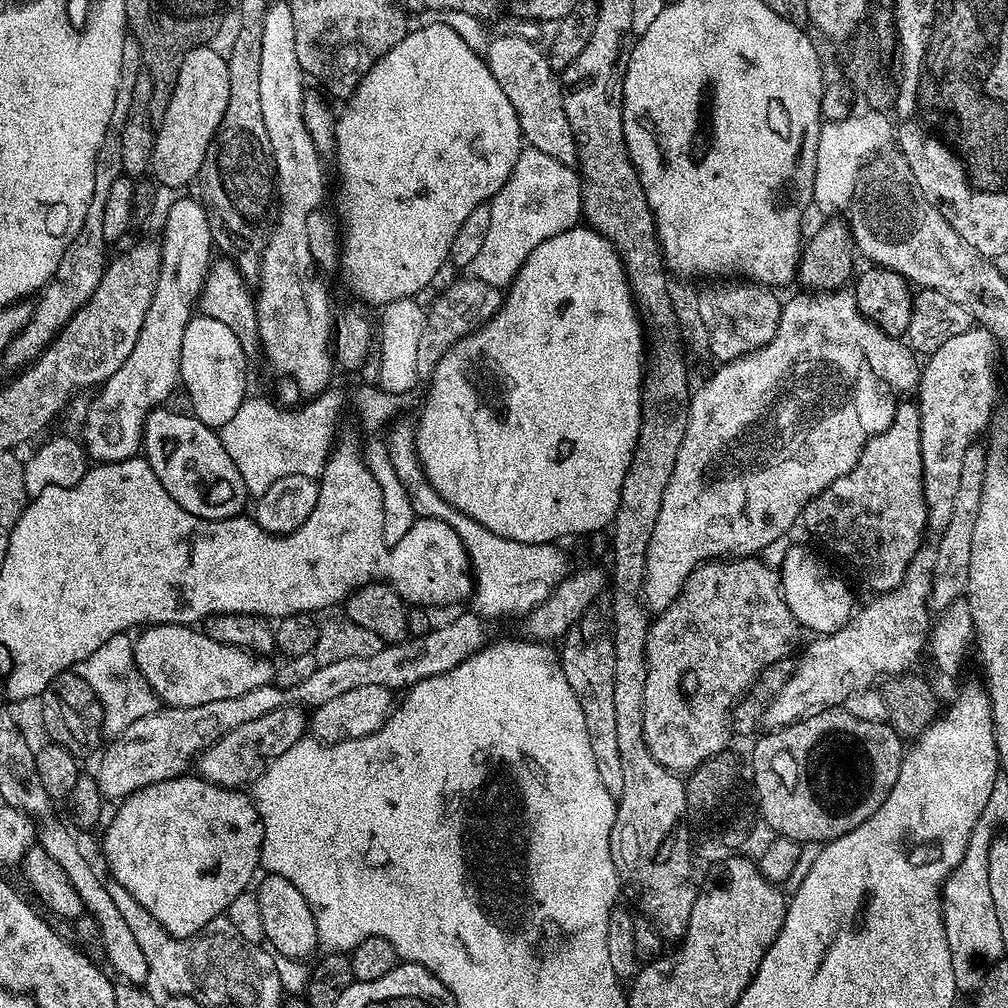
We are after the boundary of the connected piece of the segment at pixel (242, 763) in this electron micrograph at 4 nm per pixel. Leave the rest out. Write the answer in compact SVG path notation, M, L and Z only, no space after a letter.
M299 706L270 710L270 714L262 714L262 718L242 722L238 730L230 730L226 735L218 737L209 748L204 749L198 760L199 775L220 788L240 790L251 786L268 768L268 764L274 762L274 758L286 754L290 746L305 739L309 724L305 709Z

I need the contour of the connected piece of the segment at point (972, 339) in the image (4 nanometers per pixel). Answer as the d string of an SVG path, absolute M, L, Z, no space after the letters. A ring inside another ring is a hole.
M973 326L962 334L950 338L938 346L938 350L927 353L918 381L918 407L922 430L922 474L924 475L924 497L928 507L928 526L939 534L950 526L950 514L954 511L954 497L958 495L958 478L962 475L962 454L977 439L976 435L989 427L992 407L996 404L996 340L989 328Z

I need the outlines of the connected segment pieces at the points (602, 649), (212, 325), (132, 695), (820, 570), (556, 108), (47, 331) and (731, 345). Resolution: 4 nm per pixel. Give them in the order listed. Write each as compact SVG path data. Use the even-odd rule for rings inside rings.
M581 618L563 641L564 649L559 649L558 659L564 677L570 682L578 702L582 706L582 714L586 714L586 734L590 738L590 750L594 750L594 763L598 765L598 778L602 778L602 786L610 790L614 798L622 794L622 758L618 755L618 733L616 715L614 715L614 646L611 635L596 620Z
M193 322L182 334L182 358L180 359L180 384L188 391L192 403L191 415L197 416L208 428L219 429L238 414L248 388L249 357L242 350L242 342L234 338L230 326L215 322Z
M116 633L102 646L98 646L98 650L94 650L88 658L78 662L74 669L97 695L102 697L106 709L106 728L107 731L112 731L112 734L123 732L126 726L144 718L146 714L155 712L160 706L152 688L139 677L133 650L133 639L127 633Z
M804 544L790 545L784 552L784 561L778 564L778 571L786 606L790 606L801 629L808 631L809 628L812 634L831 634L852 619L852 592L847 582L832 572L831 566L814 549Z
M515 34L500 36L491 41L486 49L490 74L494 74L498 86L502 86L514 114L518 114L520 135L531 147L558 158L563 164L576 164L576 143L570 130L570 122L564 109L564 93L557 73L548 65L543 47L535 40L527 40Z
M116 118L116 124L111 122L110 131L103 136L102 146L99 147L98 157L95 158L94 192L91 195L90 207L82 230L75 236L74 242L66 248L66 253L63 254L62 260L58 264L58 270L41 291L38 298L40 300L35 301L28 325L13 337L12 341L8 343L8 349L2 353L2 360L5 360L12 368L19 369L21 366L35 361L45 347L55 340L56 333L64 327L64 323L93 296L98 282L101 281L108 261L108 253L106 254L108 241L103 233L103 215L106 212L106 201L111 187L124 172L122 166L122 129L124 125Z
M708 282L696 300L696 312L708 331L708 348L716 362L736 360L739 356L750 354L774 334L778 334L778 322L782 307L781 297L776 297L767 284L740 282L744 284L720 284L724 282Z

